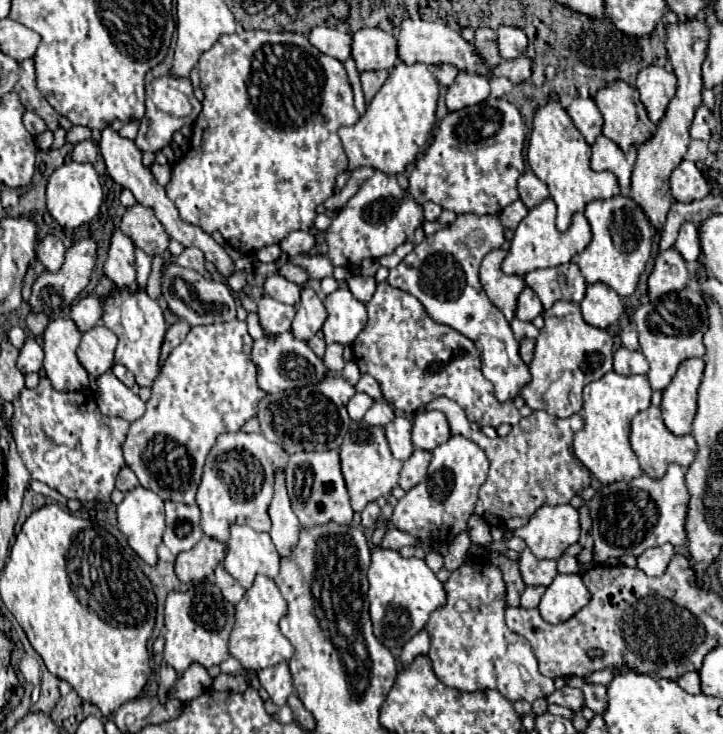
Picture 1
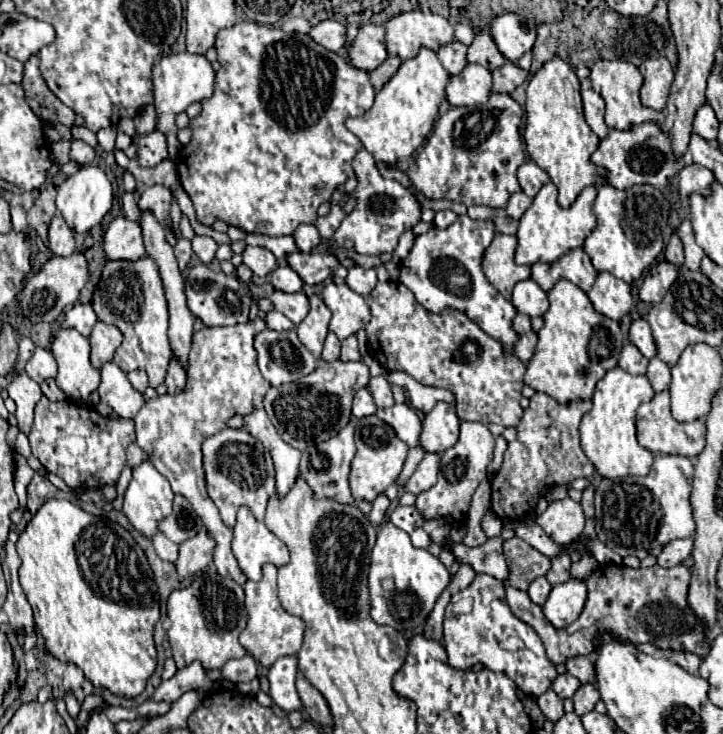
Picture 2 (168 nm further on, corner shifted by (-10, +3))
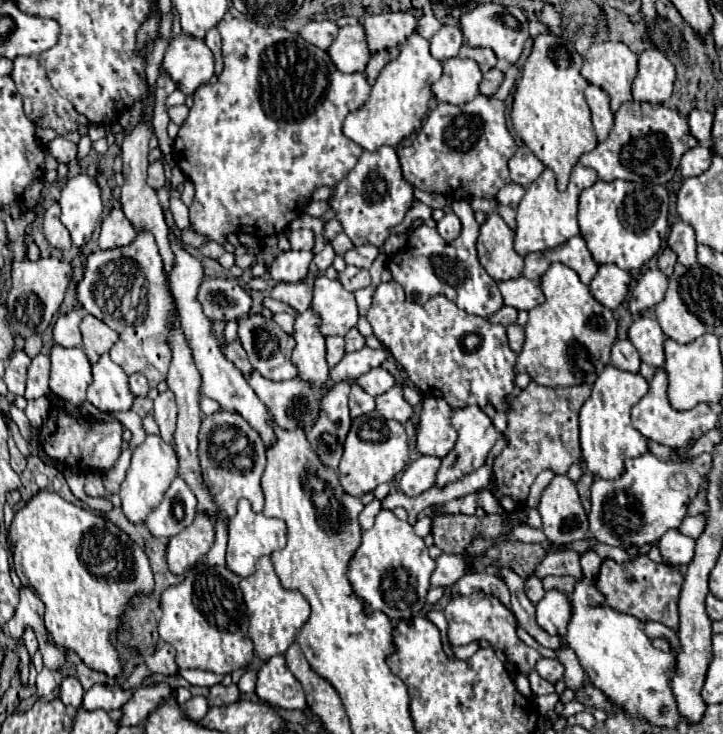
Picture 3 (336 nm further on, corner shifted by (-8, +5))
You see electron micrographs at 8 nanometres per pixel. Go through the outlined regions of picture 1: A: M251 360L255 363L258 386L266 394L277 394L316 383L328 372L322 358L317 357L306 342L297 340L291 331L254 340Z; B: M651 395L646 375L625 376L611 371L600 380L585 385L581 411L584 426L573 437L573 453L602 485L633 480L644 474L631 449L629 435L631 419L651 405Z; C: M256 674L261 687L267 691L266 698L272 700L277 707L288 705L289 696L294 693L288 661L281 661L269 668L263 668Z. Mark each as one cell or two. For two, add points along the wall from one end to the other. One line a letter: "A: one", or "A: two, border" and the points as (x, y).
A: one
B: one
C: one

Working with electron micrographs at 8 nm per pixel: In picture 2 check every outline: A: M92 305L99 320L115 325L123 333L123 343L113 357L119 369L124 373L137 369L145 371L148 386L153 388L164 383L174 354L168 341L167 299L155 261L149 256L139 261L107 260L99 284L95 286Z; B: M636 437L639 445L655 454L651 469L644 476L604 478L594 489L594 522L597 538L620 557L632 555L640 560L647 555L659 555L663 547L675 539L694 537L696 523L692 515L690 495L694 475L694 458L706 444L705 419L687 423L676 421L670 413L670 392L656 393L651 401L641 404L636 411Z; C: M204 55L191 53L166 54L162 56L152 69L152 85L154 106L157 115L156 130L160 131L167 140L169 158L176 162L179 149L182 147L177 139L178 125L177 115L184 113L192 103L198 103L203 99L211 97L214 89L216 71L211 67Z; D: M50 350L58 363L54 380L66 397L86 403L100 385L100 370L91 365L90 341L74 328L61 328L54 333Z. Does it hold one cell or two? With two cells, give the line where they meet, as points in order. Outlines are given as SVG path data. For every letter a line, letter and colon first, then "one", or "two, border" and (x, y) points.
A: one
B: two, border (656, 455), (680, 454), (693, 460)
C: one
D: one

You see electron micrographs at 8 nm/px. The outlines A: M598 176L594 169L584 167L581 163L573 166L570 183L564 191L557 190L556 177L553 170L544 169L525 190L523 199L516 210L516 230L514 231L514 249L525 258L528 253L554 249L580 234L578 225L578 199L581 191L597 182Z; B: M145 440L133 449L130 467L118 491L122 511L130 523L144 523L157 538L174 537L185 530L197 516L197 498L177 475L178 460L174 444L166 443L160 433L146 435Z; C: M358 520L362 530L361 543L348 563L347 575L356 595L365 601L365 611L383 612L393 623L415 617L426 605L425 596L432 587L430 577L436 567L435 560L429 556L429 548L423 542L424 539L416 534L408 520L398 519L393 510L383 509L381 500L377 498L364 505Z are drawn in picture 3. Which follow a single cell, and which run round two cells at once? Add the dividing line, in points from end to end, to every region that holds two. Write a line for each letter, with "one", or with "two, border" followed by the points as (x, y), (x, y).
A: one
B: two, border (177, 477), (168, 485), (162, 494), (161, 500), (146, 515), (144, 522)
C: two, border (381, 507), (375, 516), (373, 524), (368, 529), (362, 531)

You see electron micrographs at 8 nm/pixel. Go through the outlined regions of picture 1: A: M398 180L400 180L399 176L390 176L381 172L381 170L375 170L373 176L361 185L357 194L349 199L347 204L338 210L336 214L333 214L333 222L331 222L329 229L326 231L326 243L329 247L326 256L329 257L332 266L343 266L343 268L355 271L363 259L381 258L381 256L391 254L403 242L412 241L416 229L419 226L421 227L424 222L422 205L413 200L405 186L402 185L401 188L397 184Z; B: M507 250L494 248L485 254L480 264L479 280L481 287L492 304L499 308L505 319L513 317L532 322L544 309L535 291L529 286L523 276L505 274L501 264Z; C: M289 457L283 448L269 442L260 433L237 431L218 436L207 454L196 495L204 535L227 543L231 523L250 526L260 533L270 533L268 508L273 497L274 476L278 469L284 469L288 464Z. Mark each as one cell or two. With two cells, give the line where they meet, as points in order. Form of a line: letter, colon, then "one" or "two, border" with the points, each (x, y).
A: one
B: two, border (525, 285), (516, 296), (515, 316)
C: one

